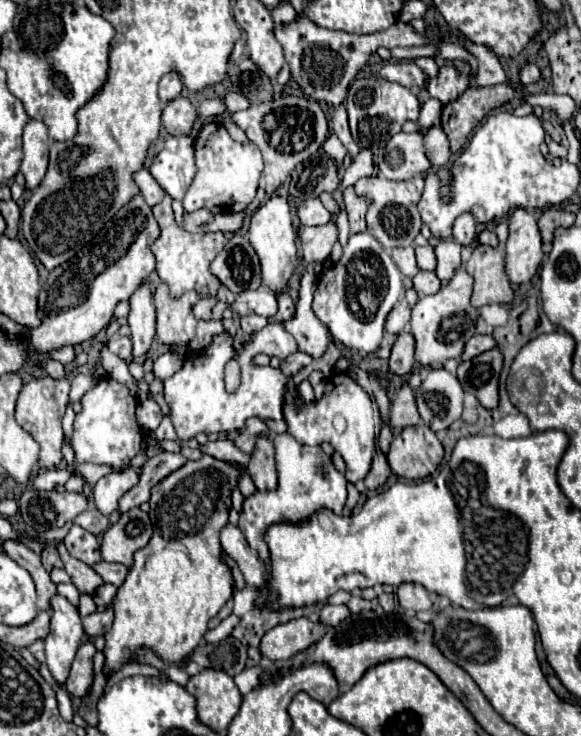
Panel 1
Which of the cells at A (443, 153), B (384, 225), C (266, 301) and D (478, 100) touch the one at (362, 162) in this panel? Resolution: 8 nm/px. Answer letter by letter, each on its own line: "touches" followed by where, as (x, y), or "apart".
A: apart
B: touches (363, 177)
C: apart
D: apart

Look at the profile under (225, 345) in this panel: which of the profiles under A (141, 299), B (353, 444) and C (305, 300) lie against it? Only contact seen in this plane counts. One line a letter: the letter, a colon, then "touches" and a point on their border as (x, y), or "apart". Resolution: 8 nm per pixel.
A: apart
B: touches (282, 409)
C: touches (291, 335)

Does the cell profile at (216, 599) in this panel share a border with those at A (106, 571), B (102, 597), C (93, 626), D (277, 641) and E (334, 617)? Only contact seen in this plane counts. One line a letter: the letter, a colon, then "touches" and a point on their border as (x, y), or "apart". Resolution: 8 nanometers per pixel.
A: touches (125, 578)
B: touches (114, 597)
C: touches (112, 621)
D: apart
E: apart

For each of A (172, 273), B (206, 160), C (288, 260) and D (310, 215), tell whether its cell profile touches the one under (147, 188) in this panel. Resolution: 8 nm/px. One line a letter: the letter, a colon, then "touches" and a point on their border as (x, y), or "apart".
A: touches (159, 202)
B: apart
C: apart
D: apart

